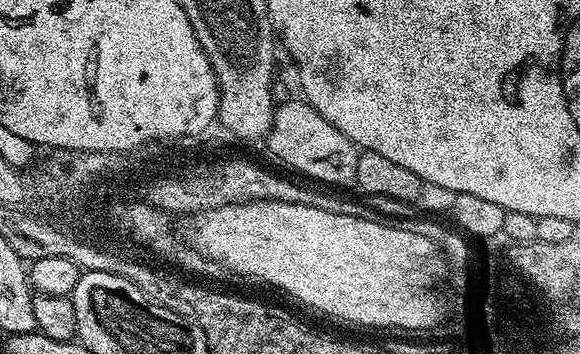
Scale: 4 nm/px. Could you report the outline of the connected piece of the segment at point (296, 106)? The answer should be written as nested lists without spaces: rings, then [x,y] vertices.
[[[311,101],[284,102],[272,112],[272,126],[266,135],[268,150],[284,166],[313,178],[316,182],[325,182],[328,186],[356,186],[358,172],[358,147],[352,139],[337,128],[335,122],[318,116]]]

